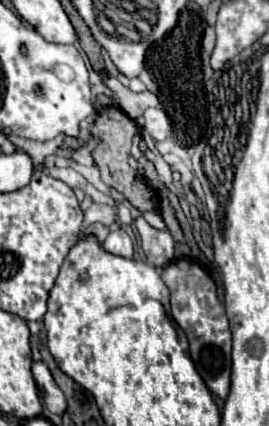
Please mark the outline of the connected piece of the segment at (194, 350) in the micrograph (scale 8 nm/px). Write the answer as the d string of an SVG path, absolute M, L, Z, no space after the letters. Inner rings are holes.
M178 259L162 269L162 281L170 289L170 309L174 321L184 329L190 343L190 357L196 365L196 371L204 379L206 387L226 399L230 389L230 349L232 335L228 327L228 317L224 305L218 301L214 279L196 263L188 259Z

